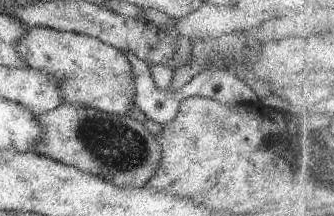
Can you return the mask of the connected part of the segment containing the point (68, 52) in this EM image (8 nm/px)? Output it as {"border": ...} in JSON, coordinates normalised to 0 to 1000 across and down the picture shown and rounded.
{"border":[[[93,125],[51,190],[48,231],[87,310],[141,329],[174,370],[174,421],[195,477],[353,532],[377,532],[380,509],[407,491],[401,472],[407,394],[392,306],[371,241],[341,213],[228,148],[174,144],[159,125]]]}

